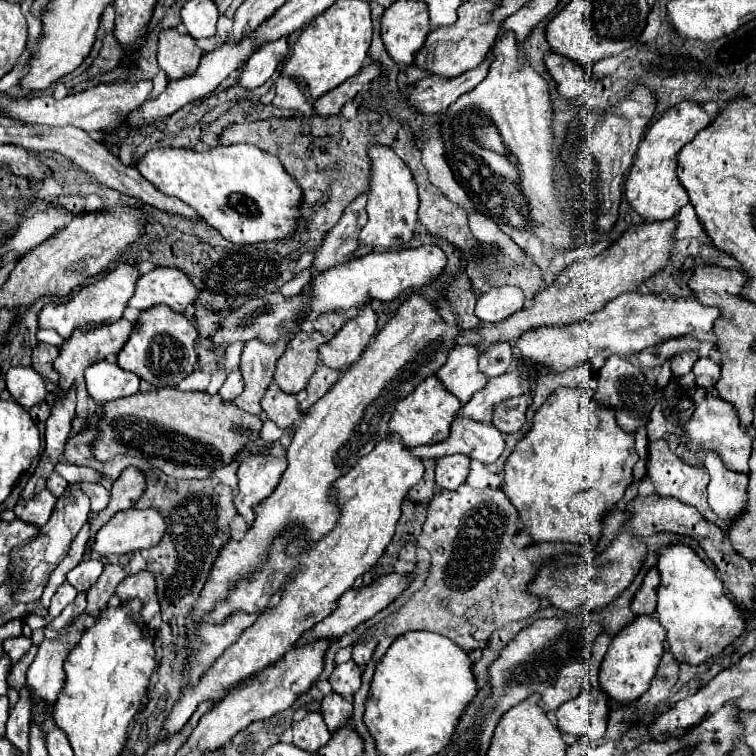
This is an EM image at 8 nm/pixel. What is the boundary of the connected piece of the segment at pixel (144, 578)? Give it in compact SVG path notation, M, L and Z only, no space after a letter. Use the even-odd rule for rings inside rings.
M141 571L137 575L129 575L127 579L123 579L117 585L115 595L121 599L121 603L127 603L131 599L139 599L143 603L143 609L141 609L143 623L149 623L155 617L155 613L159 613L159 601L157 601L153 573Z

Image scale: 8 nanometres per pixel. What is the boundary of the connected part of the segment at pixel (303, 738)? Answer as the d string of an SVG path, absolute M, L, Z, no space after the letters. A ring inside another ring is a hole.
M309 711L303 719L293 723L293 745L297 745L303 751L317 753L319 747L323 747L329 741L329 737L331 733L321 713Z

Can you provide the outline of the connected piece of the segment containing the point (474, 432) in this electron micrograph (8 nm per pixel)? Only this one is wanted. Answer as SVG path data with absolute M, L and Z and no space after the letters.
M457 417L451 423L451 433L447 439L435 445L413 447L413 457L443 457L453 453L463 453L469 459L477 459L481 463L495 463L497 457L503 453L505 441L503 433L495 429L491 423L471 421L469 417Z

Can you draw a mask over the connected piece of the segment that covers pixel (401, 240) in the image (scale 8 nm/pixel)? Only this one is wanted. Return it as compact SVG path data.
M371 145L369 147L369 161L371 161L371 175L369 175L369 191L367 191L367 225L361 229L359 243L367 243L371 247L381 249L395 249L403 247L411 241L415 227L417 227L417 187L411 177L407 165L395 155L391 147Z

